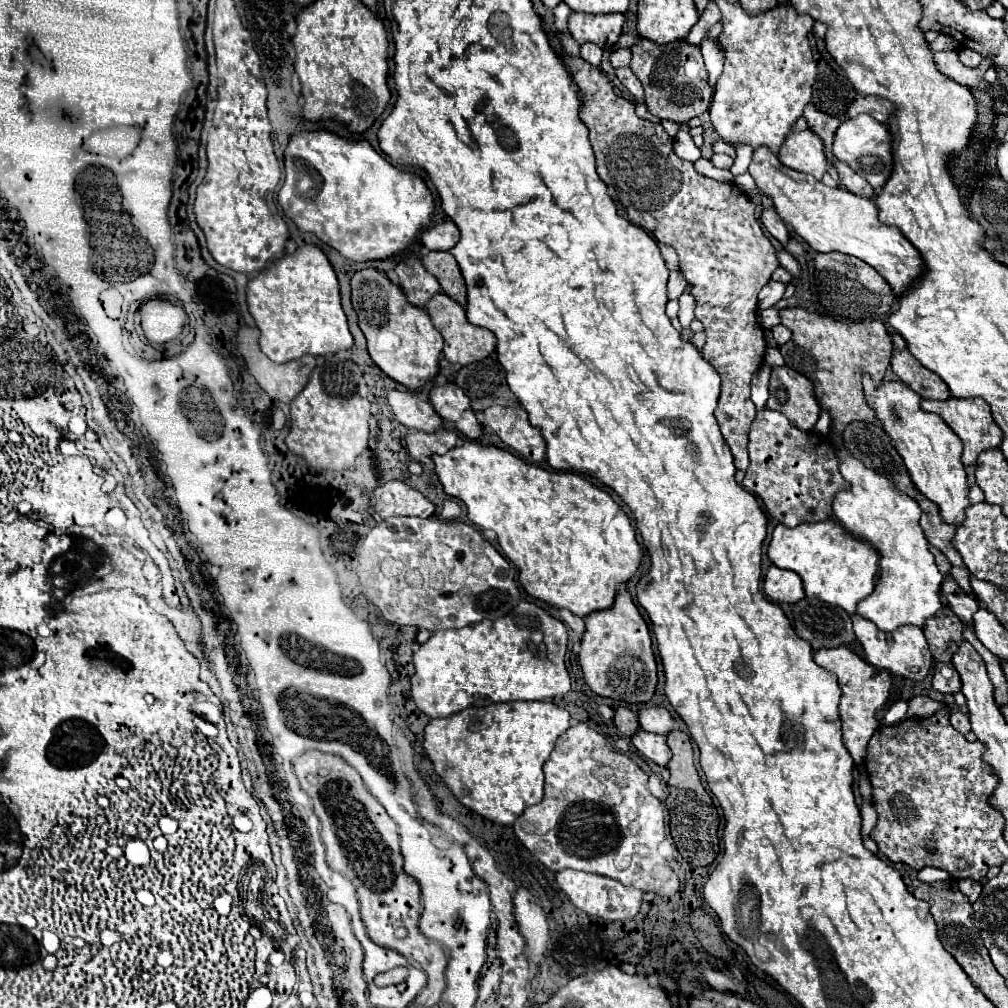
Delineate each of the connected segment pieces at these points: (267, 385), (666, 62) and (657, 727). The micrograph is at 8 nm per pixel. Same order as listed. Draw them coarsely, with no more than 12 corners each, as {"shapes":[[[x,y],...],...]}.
{"shapes":[[[243,326],[237,350],[273,400],[293,400],[307,384],[315,358],[271,362],[259,330]],[[637,36],[629,66],[651,114],[689,122],[713,88],[699,46]],[[663,706],[641,708],[643,730],[667,734],[675,728]]]}

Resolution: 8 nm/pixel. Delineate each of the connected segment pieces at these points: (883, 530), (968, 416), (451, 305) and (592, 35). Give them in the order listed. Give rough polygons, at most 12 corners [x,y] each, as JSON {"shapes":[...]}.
{"shapes":[[[833,442],[851,484],[833,512],[881,554],[857,614],[923,628],[943,576],[919,504]],[[981,398],[923,400],[963,442],[963,466],[999,448],[1001,428]],[[437,292],[427,304],[449,364],[495,350],[495,334],[469,324],[465,308]],[[621,12],[569,16],[579,42],[615,46],[623,28]]]}

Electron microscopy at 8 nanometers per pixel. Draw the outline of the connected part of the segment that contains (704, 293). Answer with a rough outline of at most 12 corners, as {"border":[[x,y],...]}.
{"border":[[565,54],[597,172],[679,256],[749,466],[757,294],[777,250],[737,184],[707,178],[609,78]]}

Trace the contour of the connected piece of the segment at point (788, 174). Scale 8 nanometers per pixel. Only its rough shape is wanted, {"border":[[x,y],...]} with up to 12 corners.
{"border":[[757,148],[757,190],[815,252],[873,266],[899,296],[923,272],[877,206]]}

